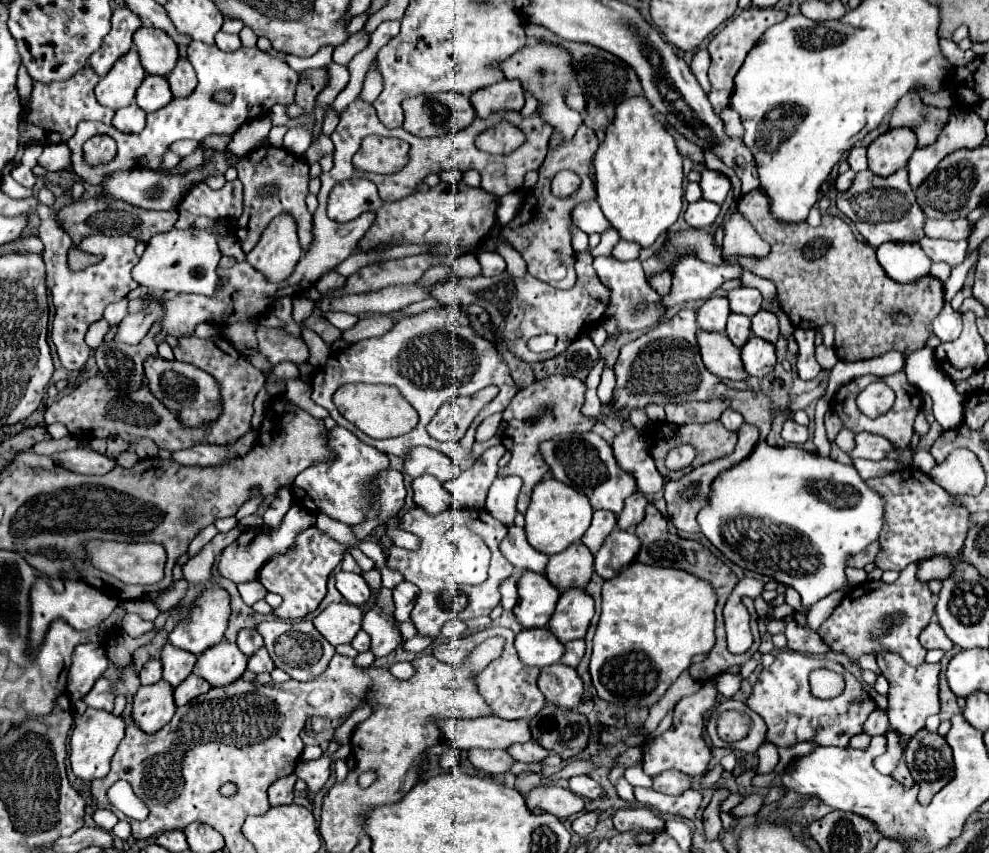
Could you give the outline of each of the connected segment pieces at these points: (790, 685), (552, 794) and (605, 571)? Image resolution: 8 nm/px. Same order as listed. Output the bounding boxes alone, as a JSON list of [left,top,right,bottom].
[[747,650,875,748],[527,786,585,818],[595,528,641,580]]

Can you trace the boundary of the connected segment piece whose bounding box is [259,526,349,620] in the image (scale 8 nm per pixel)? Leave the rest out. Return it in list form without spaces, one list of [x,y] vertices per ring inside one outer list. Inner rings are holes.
[[[317,526],[305,528],[297,534],[295,544],[285,554],[271,556],[259,570],[259,582],[269,590],[283,598],[283,604],[275,610],[279,618],[303,618],[317,610],[319,602],[327,594],[327,578],[333,568],[343,560],[343,554],[349,550],[347,544],[341,544],[321,532]]]

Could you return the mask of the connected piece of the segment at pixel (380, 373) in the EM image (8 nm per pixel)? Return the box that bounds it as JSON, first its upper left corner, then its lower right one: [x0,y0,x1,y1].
[311,308,517,472]

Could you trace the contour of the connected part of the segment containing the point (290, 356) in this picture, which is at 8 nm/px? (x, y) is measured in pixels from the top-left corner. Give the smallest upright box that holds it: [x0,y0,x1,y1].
[257,326,309,366]

